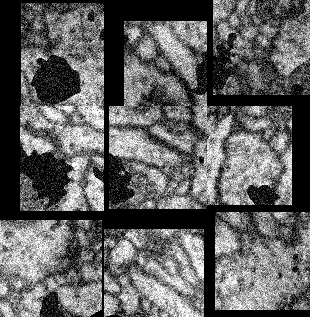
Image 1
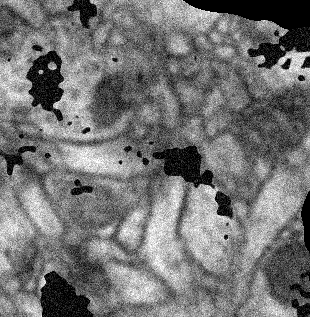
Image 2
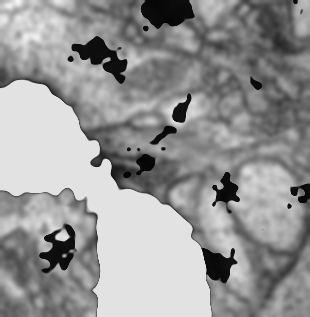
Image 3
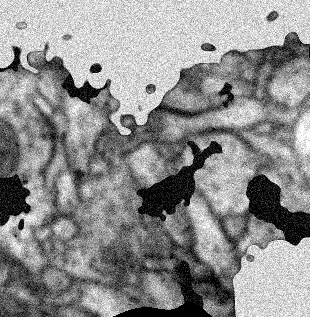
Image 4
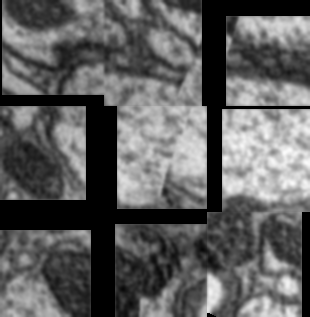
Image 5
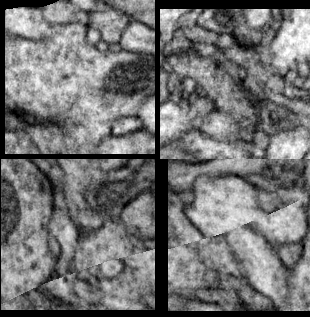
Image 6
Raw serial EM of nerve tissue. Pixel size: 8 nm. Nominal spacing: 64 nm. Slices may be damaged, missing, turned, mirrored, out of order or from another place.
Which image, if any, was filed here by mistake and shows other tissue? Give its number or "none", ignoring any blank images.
5

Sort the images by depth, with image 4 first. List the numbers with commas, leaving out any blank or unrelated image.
4, 6, 3, 2, 1

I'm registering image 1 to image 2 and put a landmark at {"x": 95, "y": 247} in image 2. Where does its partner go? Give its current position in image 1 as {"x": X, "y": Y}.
{"x": 175, "y": 204}

